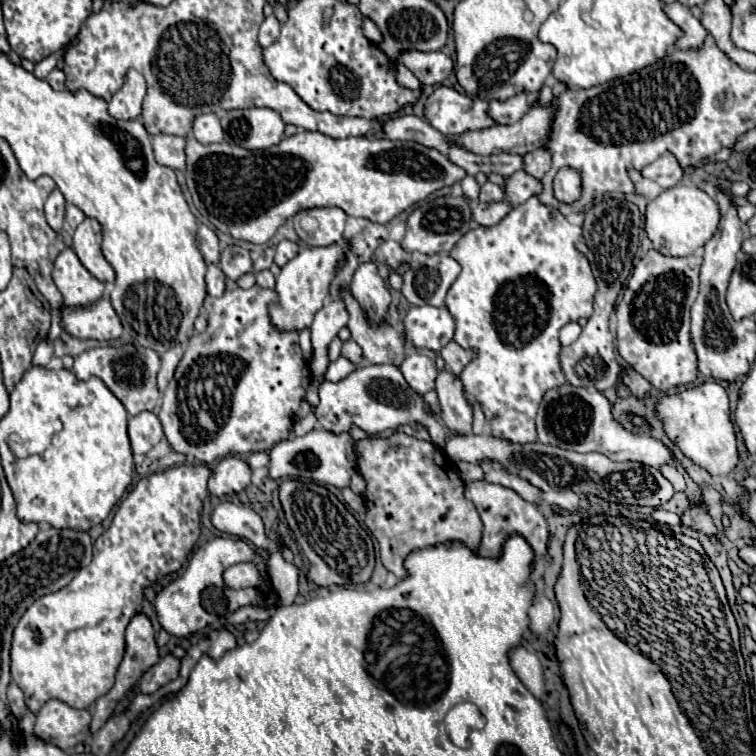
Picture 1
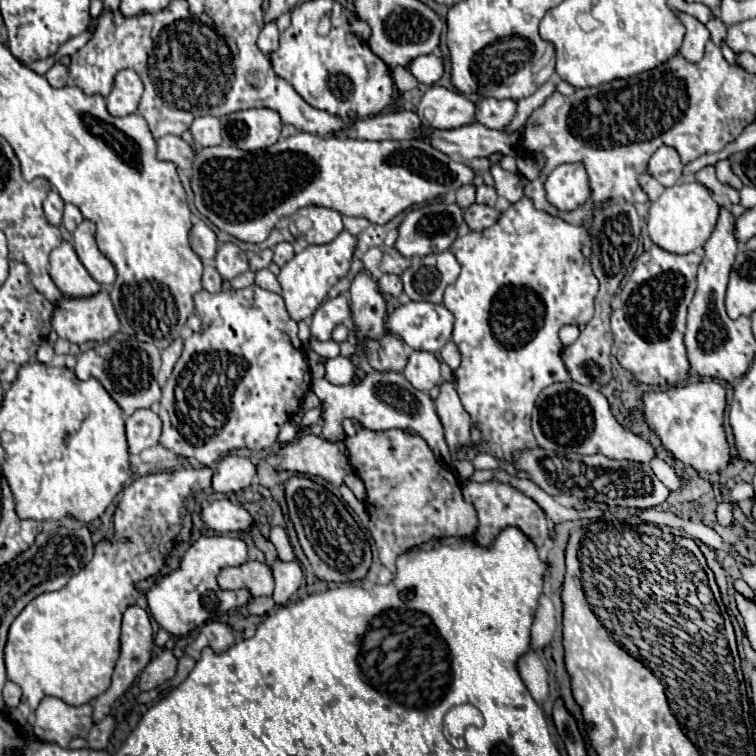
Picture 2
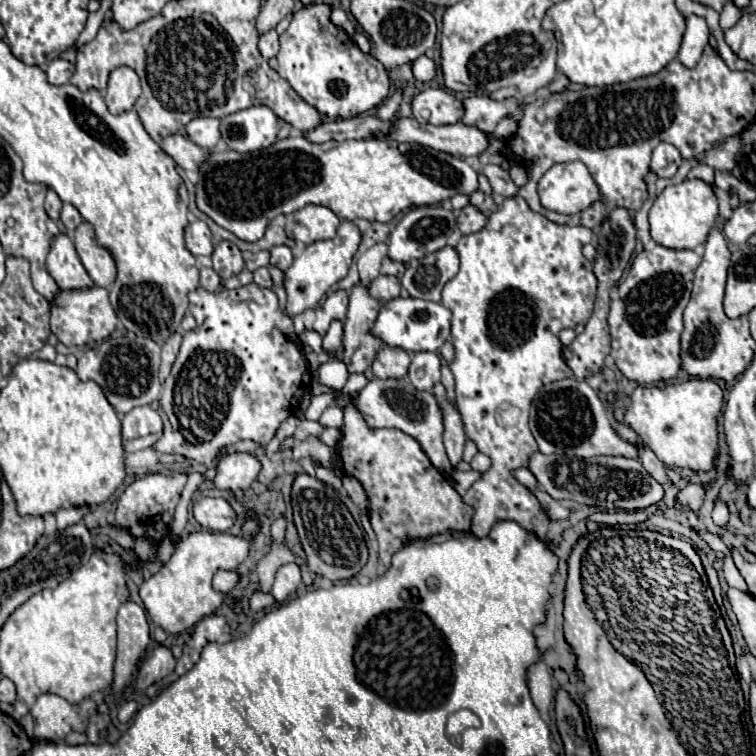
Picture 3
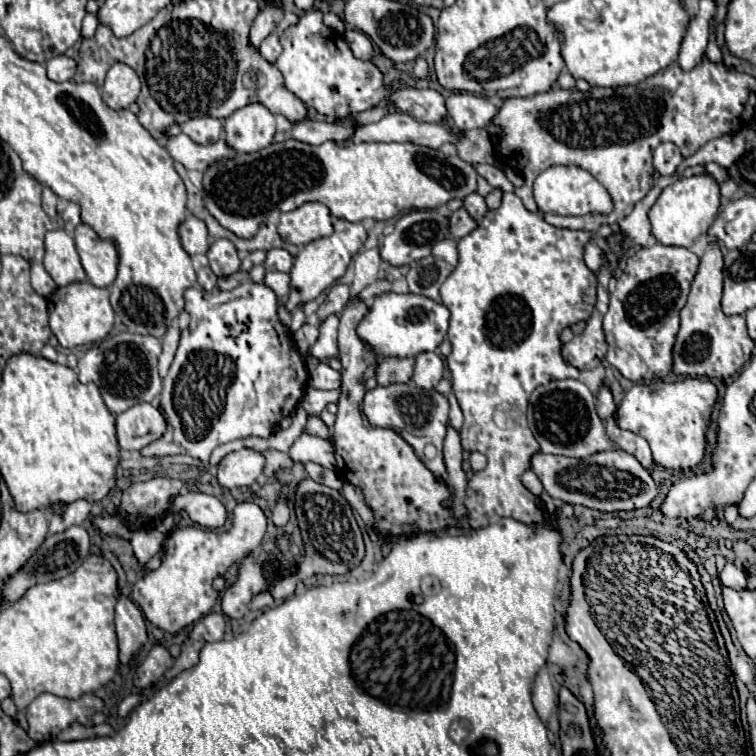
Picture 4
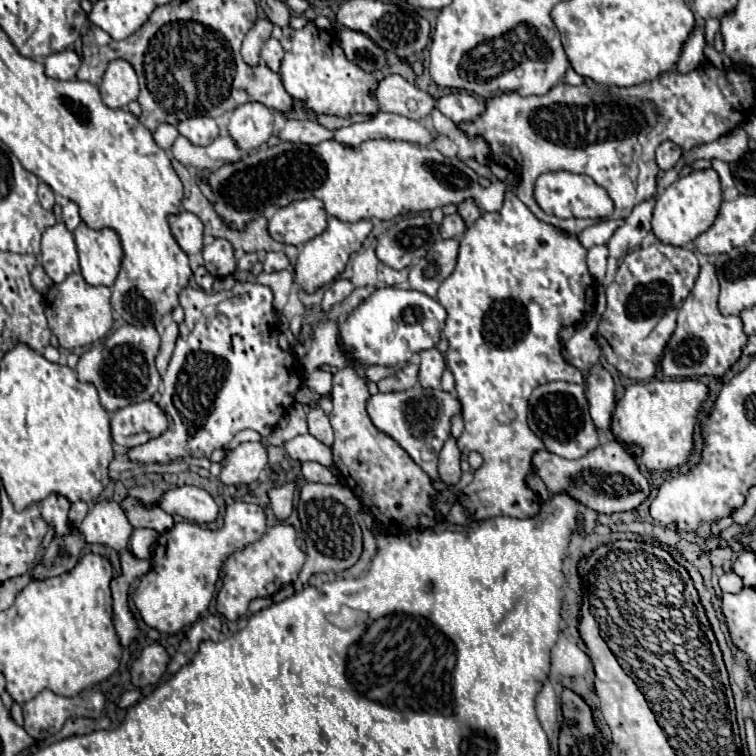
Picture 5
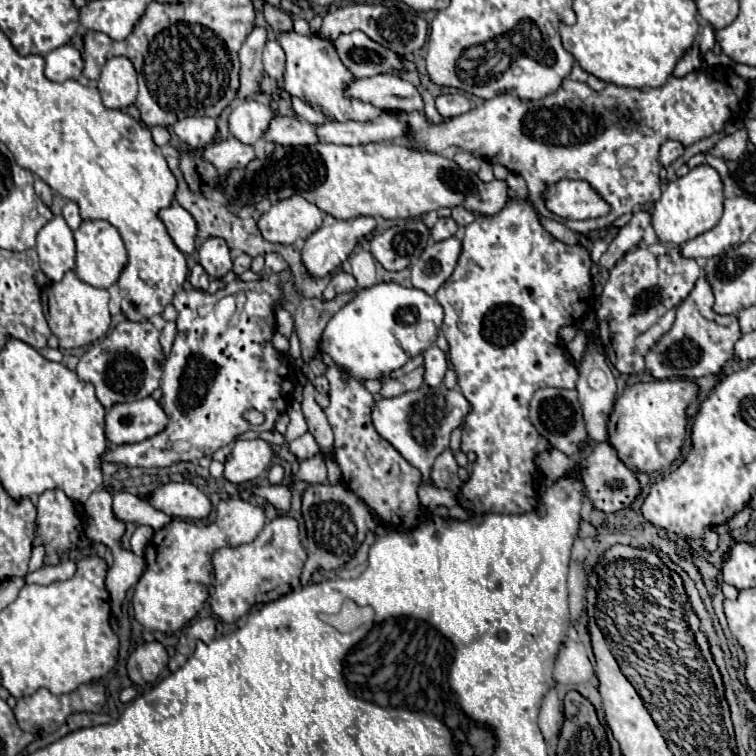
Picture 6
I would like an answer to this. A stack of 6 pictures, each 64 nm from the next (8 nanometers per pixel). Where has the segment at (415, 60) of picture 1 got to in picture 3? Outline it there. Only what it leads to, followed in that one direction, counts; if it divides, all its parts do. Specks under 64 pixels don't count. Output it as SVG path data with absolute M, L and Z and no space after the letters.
M420 56L416 62L412 62L412 72L418 82L430 82L436 76L436 62L428 56Z

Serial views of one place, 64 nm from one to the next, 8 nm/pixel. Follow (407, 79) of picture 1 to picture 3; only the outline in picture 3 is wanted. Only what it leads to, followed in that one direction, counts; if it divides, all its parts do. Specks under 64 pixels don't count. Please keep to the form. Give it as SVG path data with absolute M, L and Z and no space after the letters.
M398 88L398 92L394 92L394 94L378 108L378 116L380 116L382 120L392 120L392 118L398 114L398 110L400 110L402 98L404 98L404 90Z

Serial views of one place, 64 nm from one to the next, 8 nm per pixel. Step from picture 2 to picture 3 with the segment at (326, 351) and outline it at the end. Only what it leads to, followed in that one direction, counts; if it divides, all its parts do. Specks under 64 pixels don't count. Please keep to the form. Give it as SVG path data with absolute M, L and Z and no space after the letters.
M306 330L306 332L300 334L298 338L300 338L300 346L302 346L302 348L308 346L308 348L312 348L316 354L326 352L326 350L322 348L322 338L320 338L318 332L314 332L314 330Z

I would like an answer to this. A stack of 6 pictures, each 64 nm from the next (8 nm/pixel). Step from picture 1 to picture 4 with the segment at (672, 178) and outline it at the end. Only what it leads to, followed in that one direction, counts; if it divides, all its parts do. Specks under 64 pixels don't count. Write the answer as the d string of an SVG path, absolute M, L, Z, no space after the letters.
M666 142L666 144L660 144L656 150L654 150L654 170L662 176L670 176L676 172L676 168L682 164L682 154L680 150Z

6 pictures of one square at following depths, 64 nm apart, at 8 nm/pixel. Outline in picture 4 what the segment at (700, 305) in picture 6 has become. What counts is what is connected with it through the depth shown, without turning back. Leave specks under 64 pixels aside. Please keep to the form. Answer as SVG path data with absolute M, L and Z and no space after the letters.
M710 240L700 260L700 268L694 276L688 302L680 312L680 332L674 344L674 374L728 380L750 360L754 340L748 336L744 316L726 316L722 312L722 284L724 252L720 244L716 244L716 240Z

